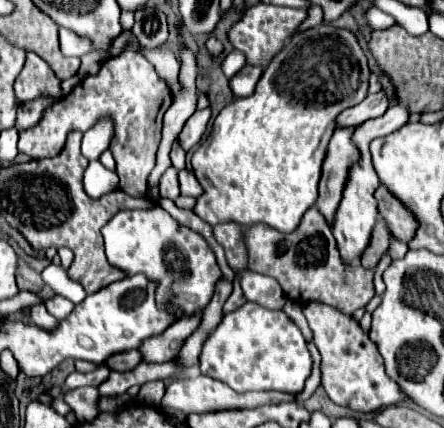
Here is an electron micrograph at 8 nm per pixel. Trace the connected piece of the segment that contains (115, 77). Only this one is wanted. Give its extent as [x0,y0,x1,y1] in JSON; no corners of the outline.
[20,48,172,196]

